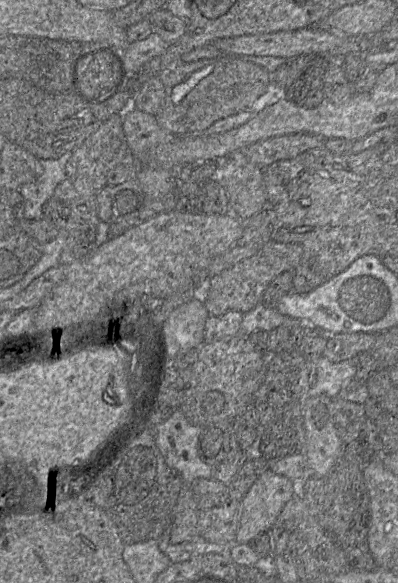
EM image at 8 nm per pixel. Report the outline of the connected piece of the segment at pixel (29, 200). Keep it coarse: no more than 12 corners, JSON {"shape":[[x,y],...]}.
{"shape":[[72,152],[39,160],[42,174],[17,190],[23,219],[42,219],[44,204],[67,179]]}

